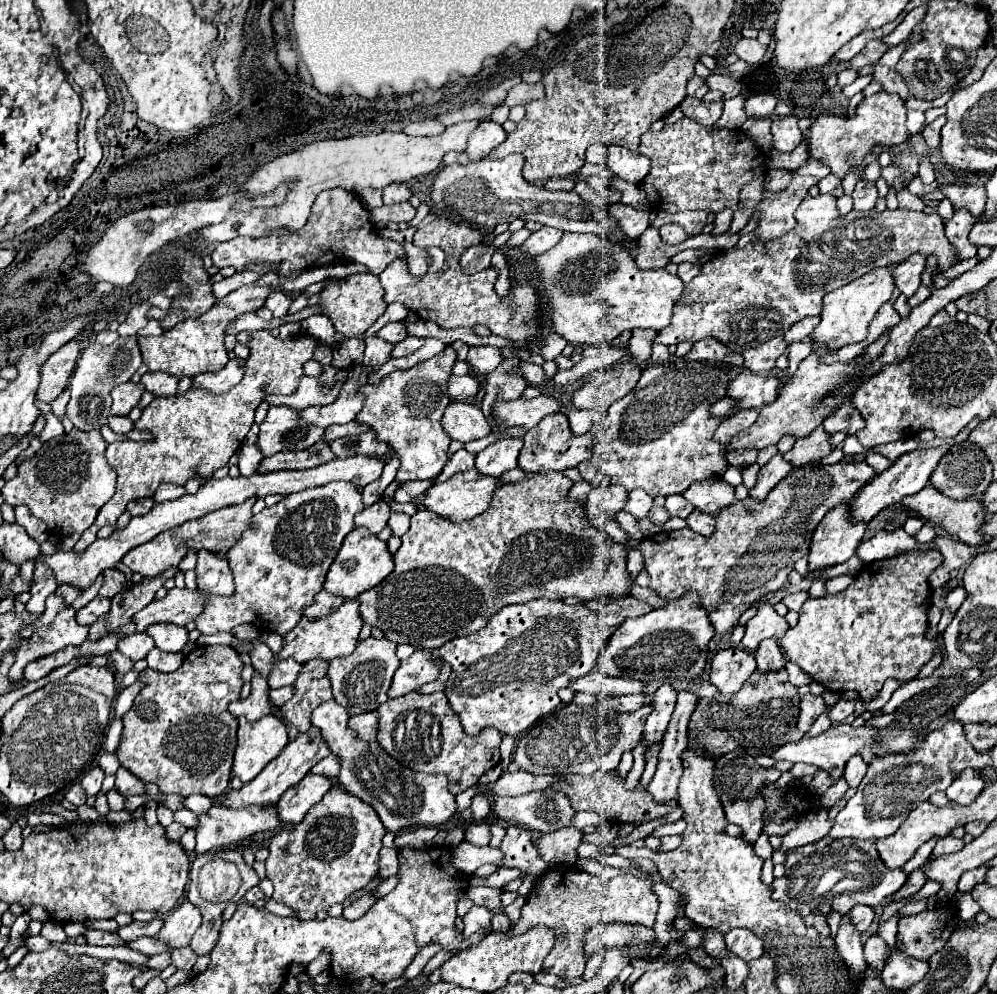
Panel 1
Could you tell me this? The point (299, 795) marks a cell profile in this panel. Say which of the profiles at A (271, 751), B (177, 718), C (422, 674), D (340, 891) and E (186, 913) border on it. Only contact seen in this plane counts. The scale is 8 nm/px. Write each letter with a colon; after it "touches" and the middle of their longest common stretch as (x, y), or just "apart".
A: apart
B: apart
C: apart
D: touches (308, 810)
E: apart

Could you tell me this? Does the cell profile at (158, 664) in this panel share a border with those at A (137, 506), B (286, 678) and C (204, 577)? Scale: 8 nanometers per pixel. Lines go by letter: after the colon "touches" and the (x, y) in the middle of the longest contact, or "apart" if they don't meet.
A: apart
B: apart
C: apart

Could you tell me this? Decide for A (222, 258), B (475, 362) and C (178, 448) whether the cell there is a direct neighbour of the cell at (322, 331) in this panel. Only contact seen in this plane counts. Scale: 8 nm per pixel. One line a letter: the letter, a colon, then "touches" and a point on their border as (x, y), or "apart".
A: apart
B: apart
C: touches (313, 336)

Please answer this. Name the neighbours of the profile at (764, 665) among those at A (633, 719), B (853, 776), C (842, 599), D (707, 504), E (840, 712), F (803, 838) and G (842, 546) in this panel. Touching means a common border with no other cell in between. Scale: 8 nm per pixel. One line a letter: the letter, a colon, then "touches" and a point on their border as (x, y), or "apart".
A: apart
B: apart
C: touches (782, 650)
D: apart
E: apart
F: apart
G: apart

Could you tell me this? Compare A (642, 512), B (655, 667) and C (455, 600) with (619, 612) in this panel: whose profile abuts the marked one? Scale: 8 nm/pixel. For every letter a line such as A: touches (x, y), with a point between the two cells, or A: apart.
A: apart
B: touches (633, 617)
C: touches (606, 595)

